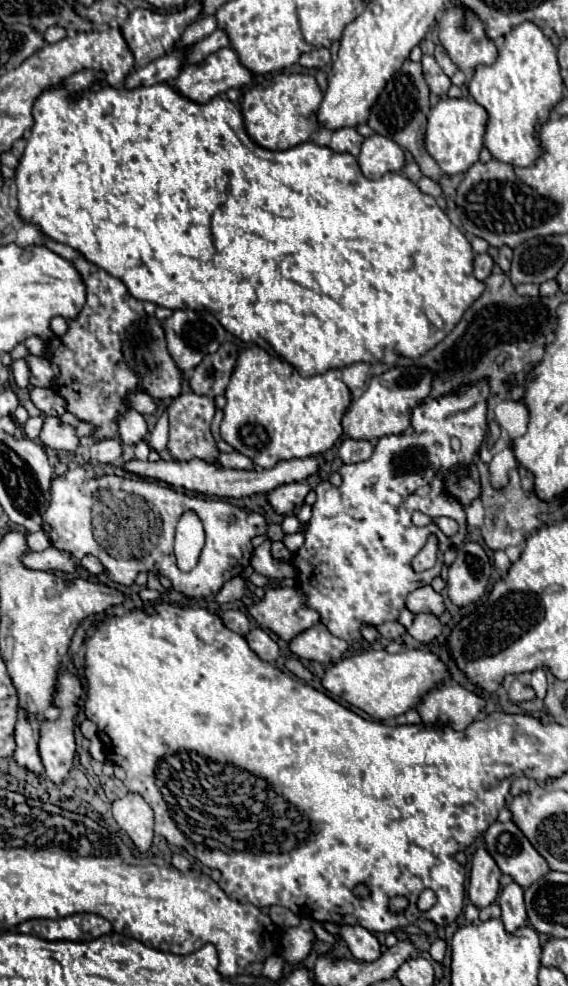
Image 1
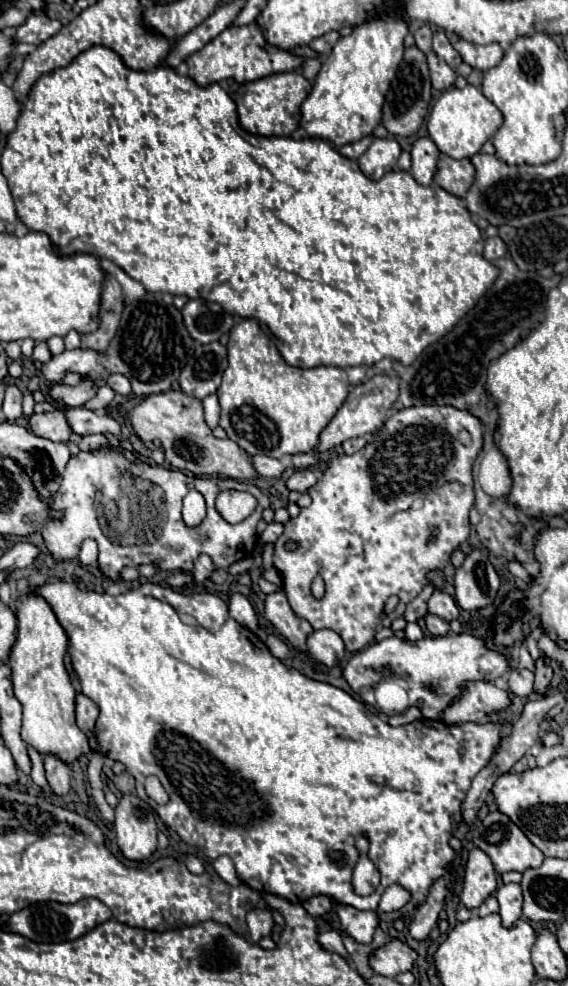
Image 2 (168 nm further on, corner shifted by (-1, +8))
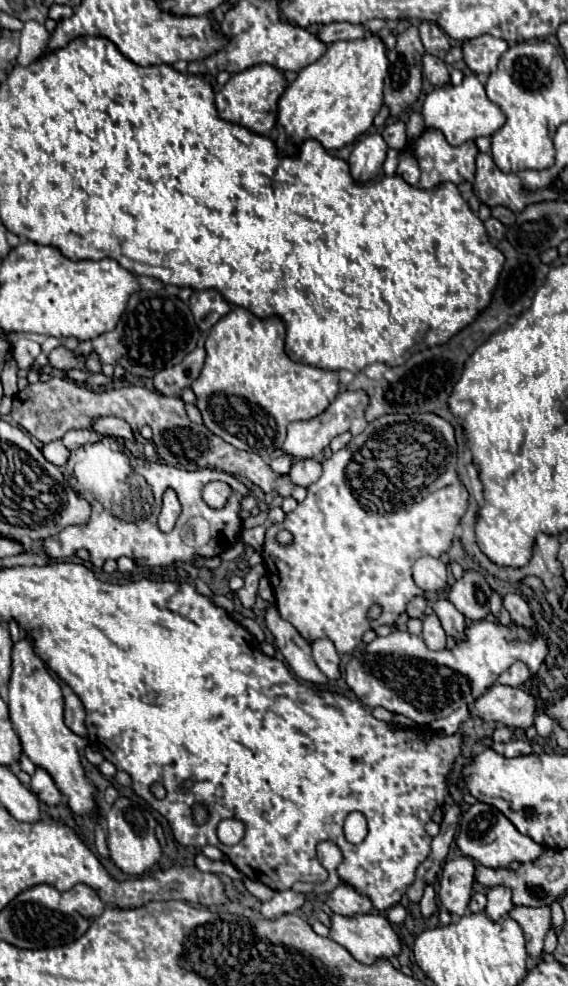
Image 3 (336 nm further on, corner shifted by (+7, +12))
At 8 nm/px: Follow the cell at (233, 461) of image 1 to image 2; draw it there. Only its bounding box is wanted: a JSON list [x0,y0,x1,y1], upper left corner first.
[251,455,283,477]

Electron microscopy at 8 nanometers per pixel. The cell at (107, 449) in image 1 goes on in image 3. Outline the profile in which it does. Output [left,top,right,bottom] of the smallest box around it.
[61,431,97,451]

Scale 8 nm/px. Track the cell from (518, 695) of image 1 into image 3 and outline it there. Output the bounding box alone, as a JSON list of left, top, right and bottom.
[499,661,531,687]

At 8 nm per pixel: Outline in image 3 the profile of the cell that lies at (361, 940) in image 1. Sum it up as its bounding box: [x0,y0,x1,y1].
[325,883,373,915]

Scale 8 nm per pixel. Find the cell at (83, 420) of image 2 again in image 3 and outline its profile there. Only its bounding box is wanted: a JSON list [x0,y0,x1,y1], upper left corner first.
[95,417,137,441]

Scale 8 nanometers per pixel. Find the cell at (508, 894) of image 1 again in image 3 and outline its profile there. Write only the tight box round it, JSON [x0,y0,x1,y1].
[485,887,513,921]

